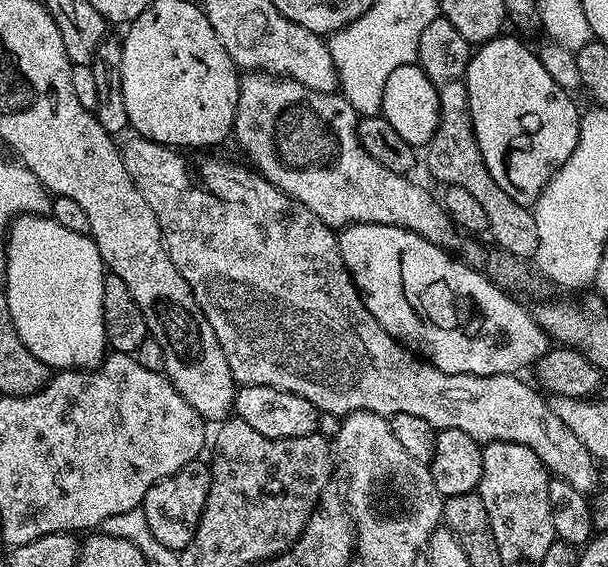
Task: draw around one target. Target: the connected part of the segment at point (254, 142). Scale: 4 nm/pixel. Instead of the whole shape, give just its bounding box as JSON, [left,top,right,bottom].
[233,72,457,247]

